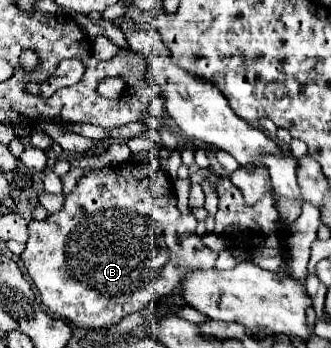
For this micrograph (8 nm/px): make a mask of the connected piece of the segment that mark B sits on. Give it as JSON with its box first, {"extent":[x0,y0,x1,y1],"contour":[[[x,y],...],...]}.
{"extent":[21,160,217,330],"contour":[[[131,160],[125,162],[125,166],[105,168],[97,174],[85,172],[75,184],[73,192],[65,196],[65,204],[59,212],[47,216],[41,222],[29,222],[29,240],[21,254],[23,266],[37,286],[43,306],[79,328],[103,330],[119,324],[123,316],[147,308],[159,298],[151,284],[161,278],[163,272],[177,272],[183,276],[185,270],[193,272],[215,266],[217,254],[195,236],[195,216],[179,214],[173,184],[159,168],[157,160],[155,164],[147,166],[137,164],[145,162]]]}

